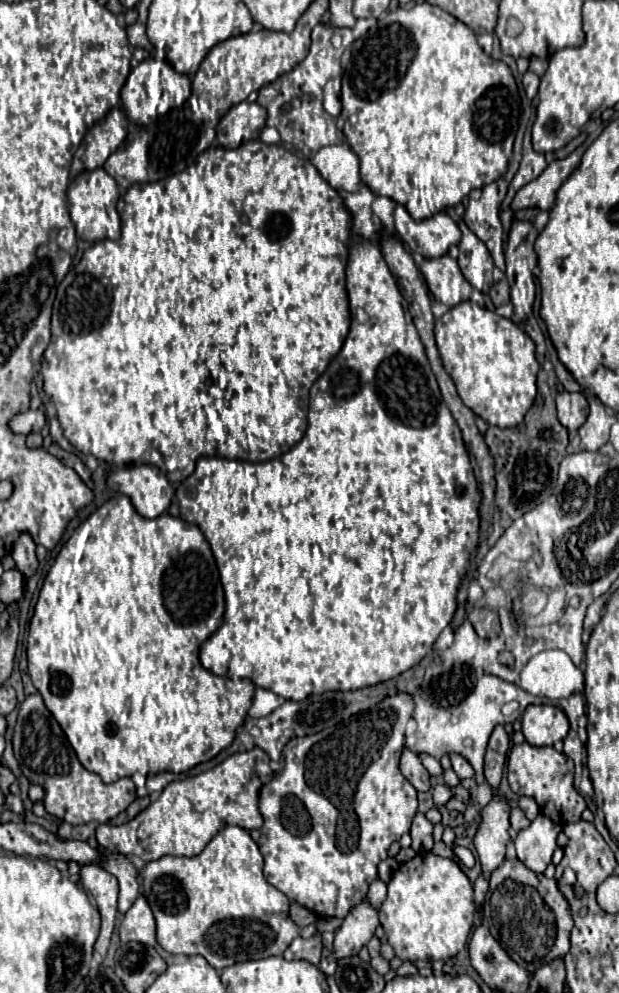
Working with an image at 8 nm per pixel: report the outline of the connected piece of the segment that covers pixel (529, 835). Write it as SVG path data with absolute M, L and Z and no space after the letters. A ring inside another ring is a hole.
M538 815L530 827L522 829L516 839L516 851L518 851L518 859L534 873L544 873L544 869L550 865L552 861L552 853L558 847L556 845L556 837L560 835L562 827L552 823L552 819L548 819L546 815Z

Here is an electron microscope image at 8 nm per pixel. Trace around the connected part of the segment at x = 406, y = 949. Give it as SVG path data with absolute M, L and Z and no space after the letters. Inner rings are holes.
M432 853L402 863L388 883L388 897L380 909L380 923L396 957L402 961L446 961L466 947L474 921L472 883L452 859Z

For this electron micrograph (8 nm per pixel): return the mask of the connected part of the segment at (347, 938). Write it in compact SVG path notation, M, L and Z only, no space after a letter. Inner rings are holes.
M362 901L350 915L346 915L342 927L336 931L334 937L334 951L320 963L322 973L334 975L336 963L342 957L354 957L360 949L374 937L378 927L378 911L374 911L366 901Z

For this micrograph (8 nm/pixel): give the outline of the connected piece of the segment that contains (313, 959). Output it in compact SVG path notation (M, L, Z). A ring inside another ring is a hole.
M316 933L316 935L310 937L310 939L298 937L298 939L284 951L284 957L286 957L288 961L304 959L304 961L310 961L310 963L318 965L318 963L320 963L320 953L322 953L322 935Z

